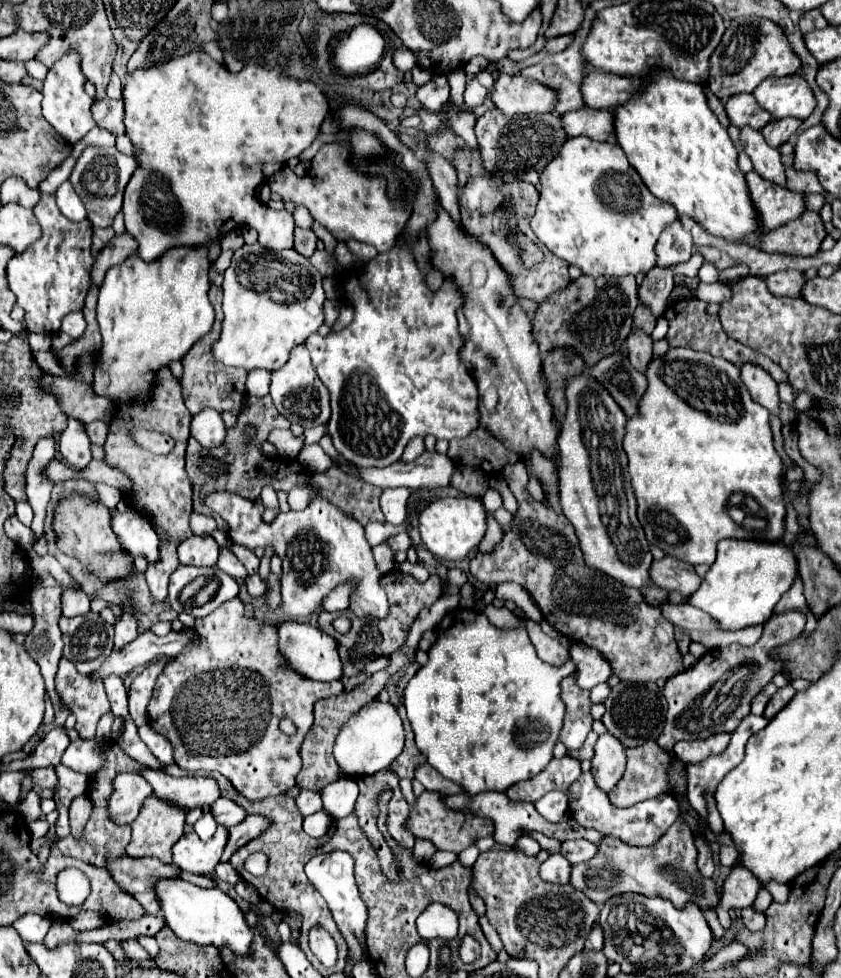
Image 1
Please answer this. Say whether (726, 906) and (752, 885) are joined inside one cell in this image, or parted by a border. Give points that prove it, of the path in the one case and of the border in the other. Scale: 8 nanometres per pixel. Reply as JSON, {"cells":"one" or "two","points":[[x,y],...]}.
{"cells":"one","points":[[747,900]]}

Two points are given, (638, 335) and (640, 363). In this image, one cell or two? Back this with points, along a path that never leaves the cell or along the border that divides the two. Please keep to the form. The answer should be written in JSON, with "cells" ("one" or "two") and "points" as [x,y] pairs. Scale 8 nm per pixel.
{"cells":"one","points":[[642,362]]}

